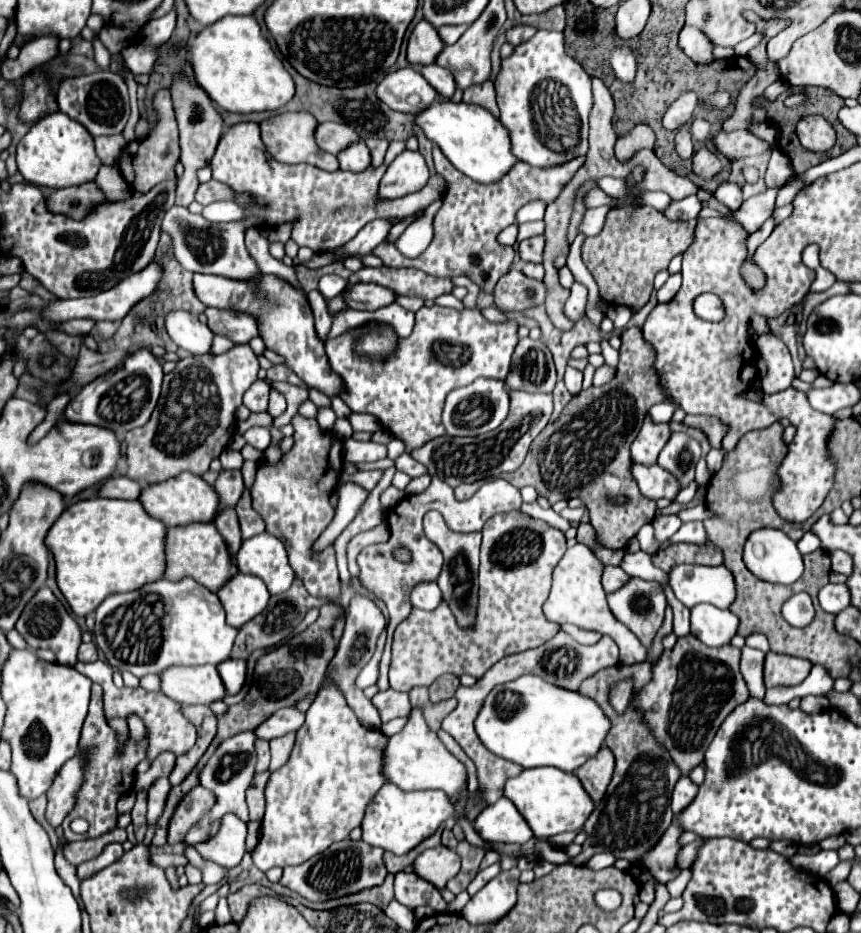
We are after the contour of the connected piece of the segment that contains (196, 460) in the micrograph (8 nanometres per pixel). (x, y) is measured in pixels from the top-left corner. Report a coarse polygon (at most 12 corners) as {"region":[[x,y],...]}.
{"region":[[248,344],[188,356],[148,424],[126,434],[126,476],[202,476],[258,378]]}

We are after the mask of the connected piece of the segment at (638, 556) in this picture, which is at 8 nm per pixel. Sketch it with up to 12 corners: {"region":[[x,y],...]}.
{"region":[[642,550],[626,554],[620,568],[630,576],[668,584],[668,574]]}

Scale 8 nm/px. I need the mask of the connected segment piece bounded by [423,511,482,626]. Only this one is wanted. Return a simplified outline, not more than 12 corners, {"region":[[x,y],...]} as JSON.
{"region":[[438,511],[426,536],[444,554],[438,576],[458,624],[474,622],[482,532],[452,532]]}

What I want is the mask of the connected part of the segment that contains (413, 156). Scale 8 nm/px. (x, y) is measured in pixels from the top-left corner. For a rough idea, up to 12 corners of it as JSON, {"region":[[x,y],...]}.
{"region":[[404,150],[380,180],[382,198],[418,192],[430,178],[424,156]]}

